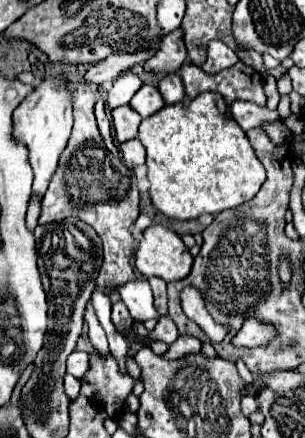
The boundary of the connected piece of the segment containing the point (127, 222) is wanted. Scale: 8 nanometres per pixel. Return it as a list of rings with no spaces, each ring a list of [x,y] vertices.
[[[78,84],[74,92],[74,128],[68,140],[66,150],[60,154],[58,168],[52,176],[52,182],[42,198],[40,224],[58,222],[66,216],[76,216],[90,224],[104,244],[104,262],[96,278],[98,286],[122,286],[134,278],[130,266],[134,238],[130,234],[132,222],[138,218],[138,188],[134,174],[116,158],[106,152],[102,136],[94,118],[96,92],[90,84]]]

